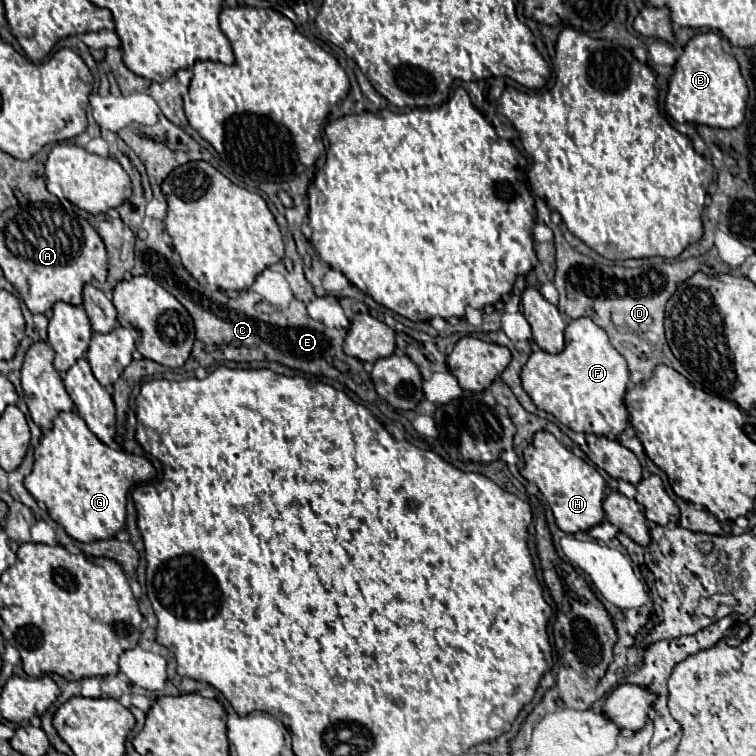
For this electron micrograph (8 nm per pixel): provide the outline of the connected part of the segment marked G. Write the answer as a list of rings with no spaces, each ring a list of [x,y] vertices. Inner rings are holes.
[[[68,411],[60,413],[54,419],[54,427],[40,437],[34,449],[34,467],[24,479],[24,487],[46,505],[50,517],[60,523],[72,539],[90,543],[110,539],[124,527],[128,491],[155,476],[156,469],[146,457],[110,449],[86,427],[76,411]]]

